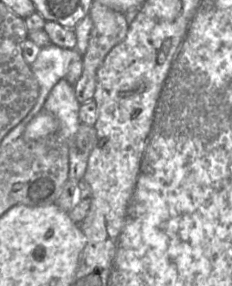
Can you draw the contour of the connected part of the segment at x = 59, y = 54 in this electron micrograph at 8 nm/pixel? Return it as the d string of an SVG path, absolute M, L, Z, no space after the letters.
M53 44L41 48L31 65L34 77L39 85L39 94L31 115L34 117L43 110L46 99L53 87L64 79L71 63L83 58L75 49L64 49Z

